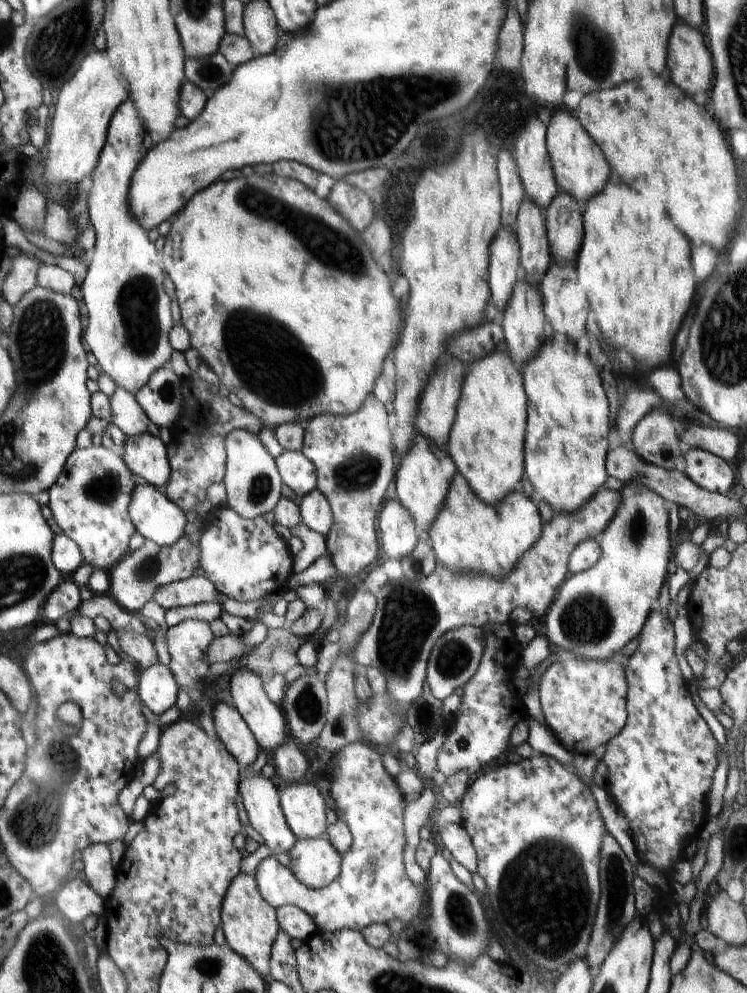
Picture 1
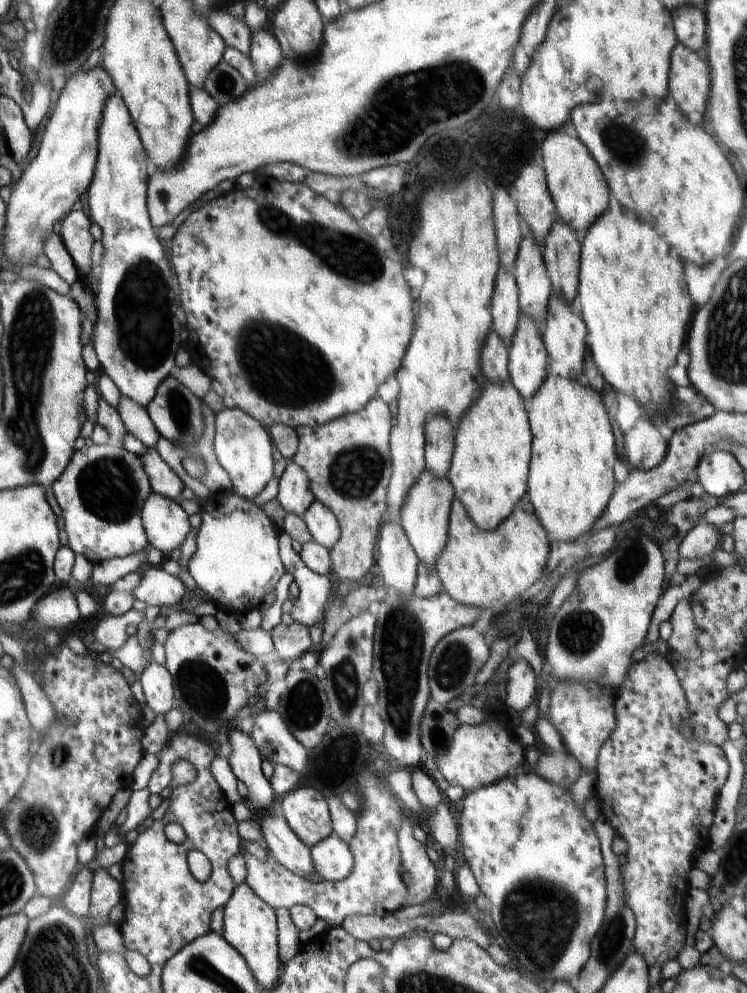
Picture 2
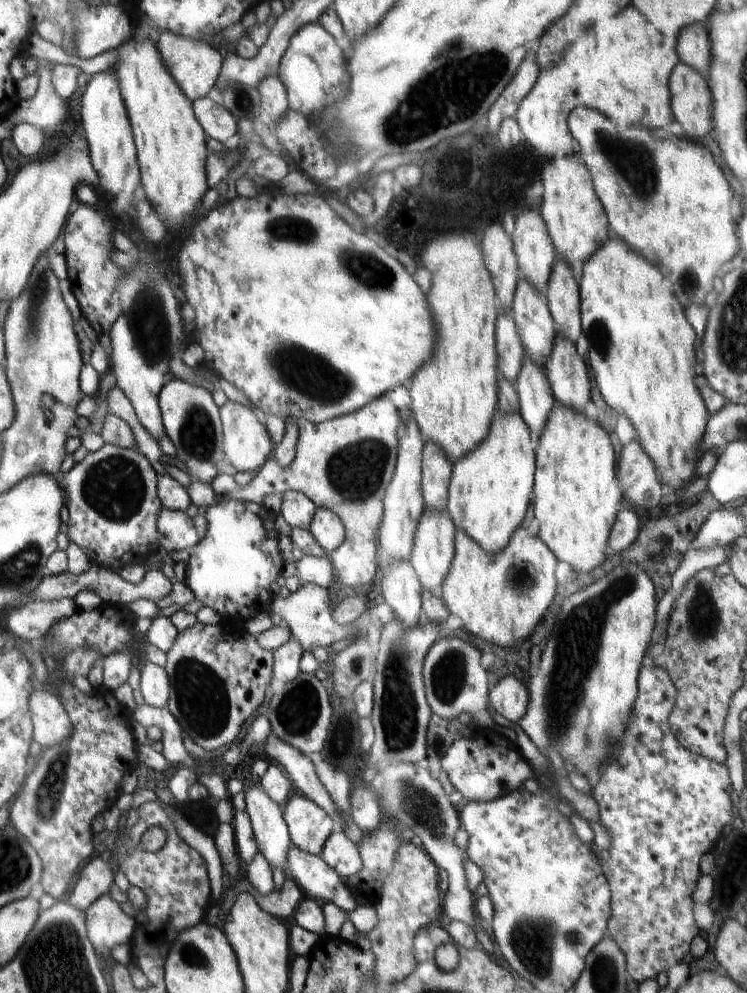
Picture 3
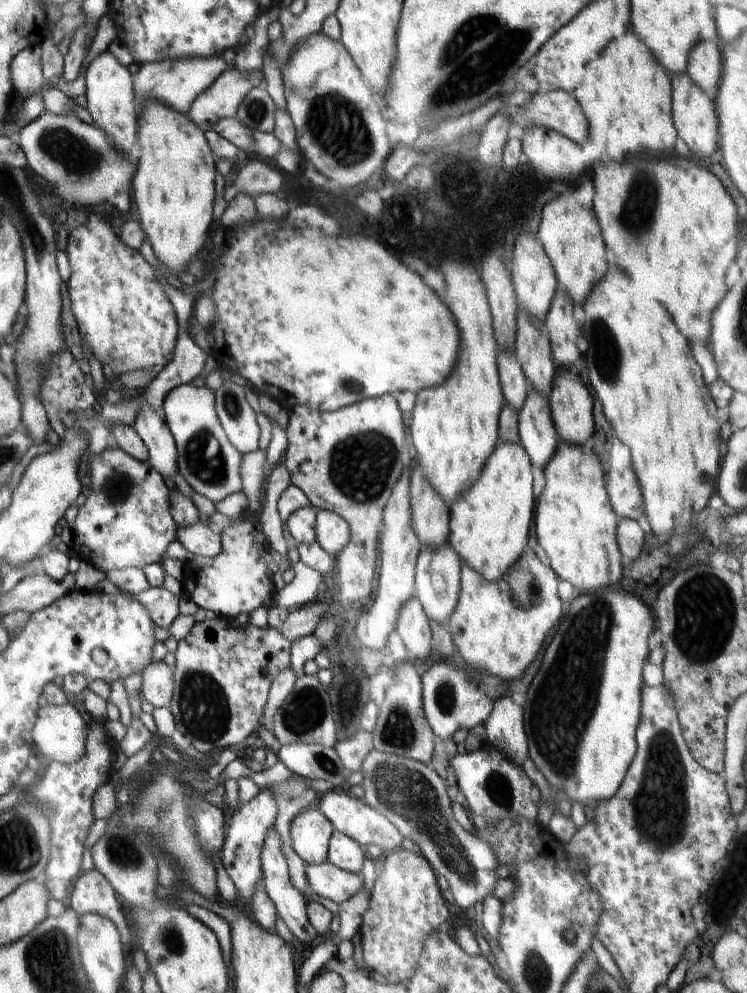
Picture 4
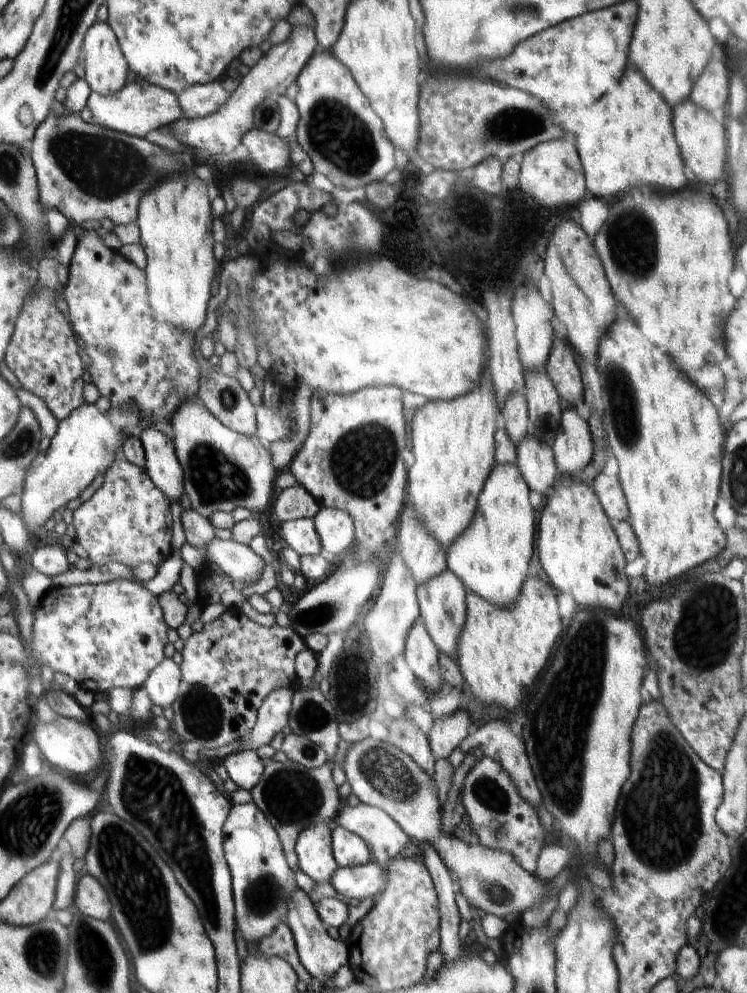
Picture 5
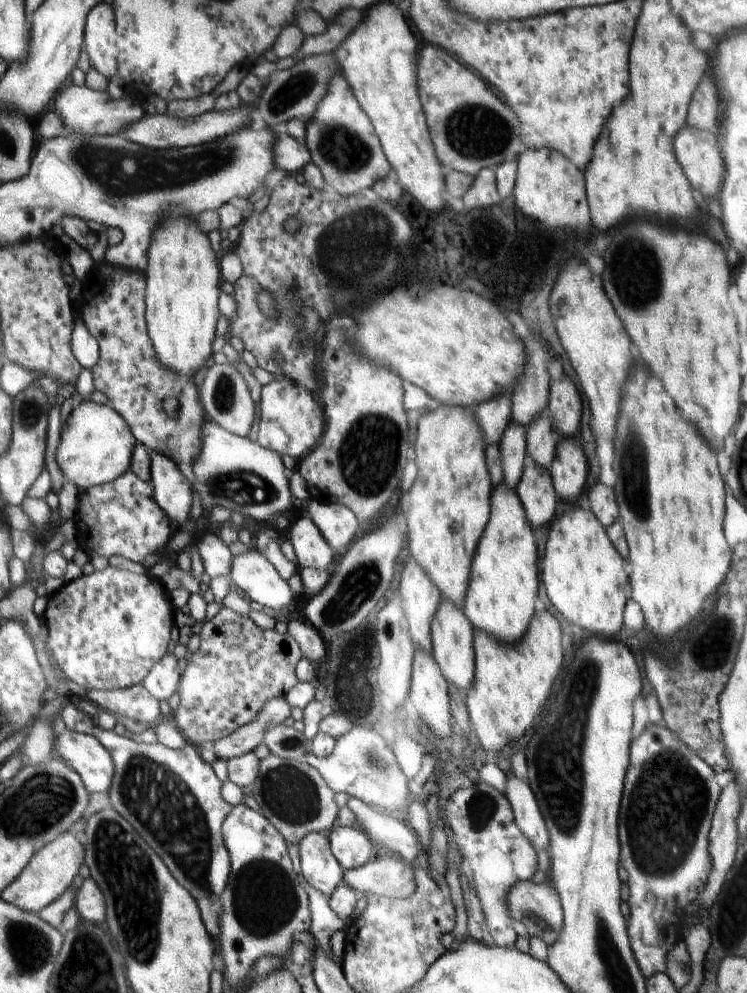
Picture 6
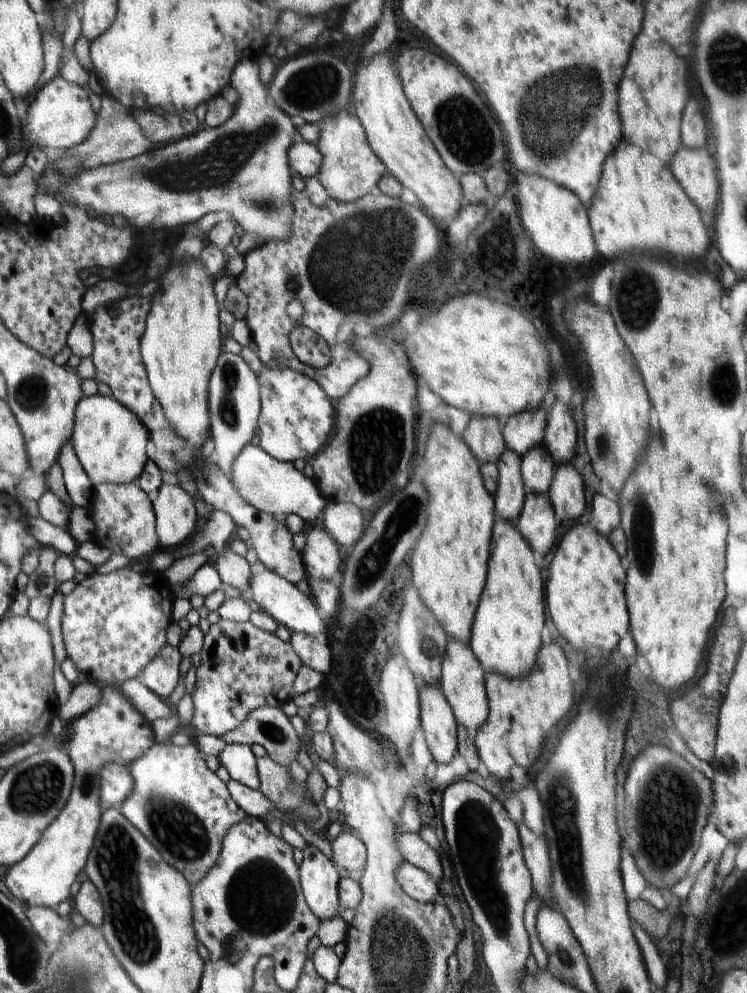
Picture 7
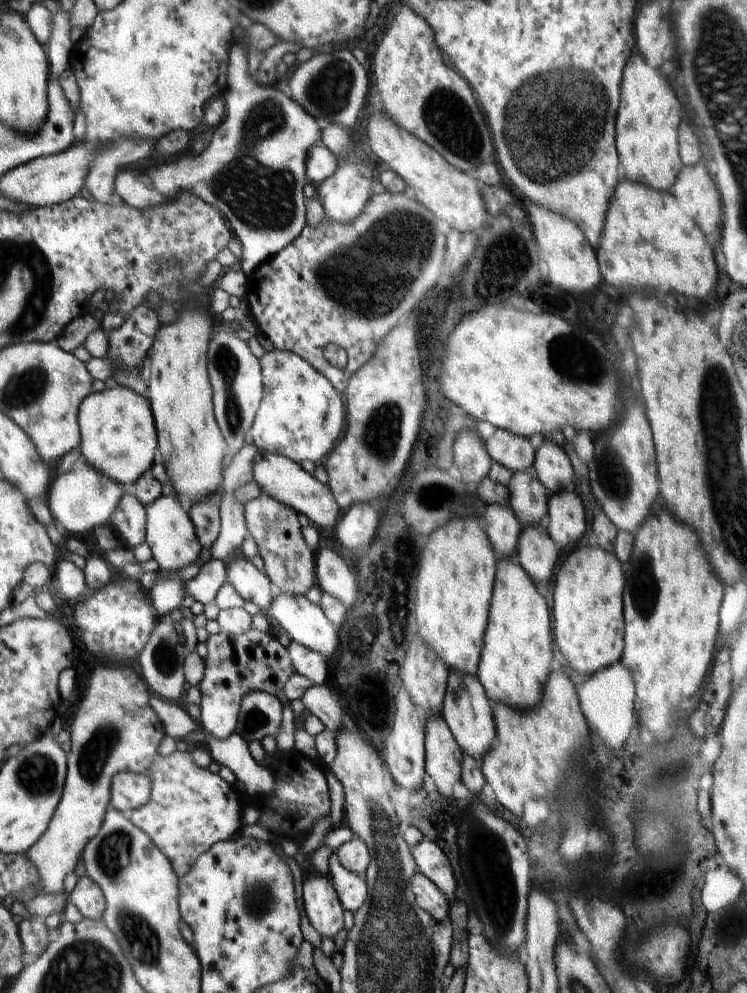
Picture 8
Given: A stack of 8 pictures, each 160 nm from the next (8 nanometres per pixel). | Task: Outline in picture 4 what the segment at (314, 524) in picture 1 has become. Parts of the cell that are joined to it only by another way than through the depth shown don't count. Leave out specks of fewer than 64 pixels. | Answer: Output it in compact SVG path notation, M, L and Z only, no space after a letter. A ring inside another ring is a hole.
M320 509L315 524L316 541L333 557L348 544L351 530L348 523L336 512Z

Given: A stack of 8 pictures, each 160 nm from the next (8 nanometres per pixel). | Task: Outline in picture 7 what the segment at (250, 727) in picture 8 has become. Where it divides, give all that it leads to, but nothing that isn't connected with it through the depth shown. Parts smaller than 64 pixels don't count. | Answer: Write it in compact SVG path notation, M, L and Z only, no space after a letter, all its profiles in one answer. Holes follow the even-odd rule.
M260 706L250 710L240 728L236 728L232 736L226 736L226 740L250 747L260 744L268 753L267 756L286 767L301 751L299 737L281 706Z

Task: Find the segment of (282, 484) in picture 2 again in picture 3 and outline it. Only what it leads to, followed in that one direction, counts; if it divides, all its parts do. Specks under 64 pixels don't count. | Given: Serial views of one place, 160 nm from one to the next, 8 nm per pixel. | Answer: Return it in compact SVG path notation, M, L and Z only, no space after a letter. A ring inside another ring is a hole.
M285 490L282 493L282 518L291 528L300 527L308 529L317 506L301 492Z

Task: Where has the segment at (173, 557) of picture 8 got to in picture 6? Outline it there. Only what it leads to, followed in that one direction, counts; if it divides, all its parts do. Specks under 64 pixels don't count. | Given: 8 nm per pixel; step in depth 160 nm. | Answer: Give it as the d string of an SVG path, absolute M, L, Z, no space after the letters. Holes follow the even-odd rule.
M150 452L150 457L152 458L152 464L150 464L150 484L154 486L155 500L167 516L170 516L172 520L176 520L179 528L183 525L180 522L184 522L190 516L190 508L192 508L192 496L190 494L192 494L193 490L190 490L190 484L184 478L187 472L174 464L172 460L168 460L166 456L158 454L158 452Z

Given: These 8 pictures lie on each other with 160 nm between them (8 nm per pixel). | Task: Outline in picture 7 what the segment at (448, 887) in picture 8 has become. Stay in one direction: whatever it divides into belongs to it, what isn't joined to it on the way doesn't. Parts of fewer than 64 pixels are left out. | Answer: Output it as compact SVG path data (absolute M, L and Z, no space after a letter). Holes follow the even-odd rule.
M404 832L397 838L398 850L400 850L404 861L416 866L416 868L420 868L423 872L428 872L428 875L436 883L440 882L444 870L438 852L428 844L425 836Z

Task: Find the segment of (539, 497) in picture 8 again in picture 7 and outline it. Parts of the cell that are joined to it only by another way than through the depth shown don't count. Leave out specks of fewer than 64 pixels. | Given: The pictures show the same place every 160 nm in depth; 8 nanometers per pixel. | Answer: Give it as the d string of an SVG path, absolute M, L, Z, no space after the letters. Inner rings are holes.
M542 444L534 445L521 458L521 475L526 492L548 492L556 464Z

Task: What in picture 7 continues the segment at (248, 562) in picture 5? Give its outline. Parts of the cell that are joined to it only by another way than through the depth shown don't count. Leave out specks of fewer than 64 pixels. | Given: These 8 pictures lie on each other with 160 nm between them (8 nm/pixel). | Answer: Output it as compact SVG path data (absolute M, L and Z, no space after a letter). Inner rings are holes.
M262 570L258 574L252 574L250 578L249 589L247 591L249 598L253 599L261 607L261 610L272 617L276 623L283 625L289 632L302 632L302 634L310 634L317 639L323 639L326 635L326 622L322 616L318 614L310 596L304 596L295 585L292 585L288 580L276 576L270 570Z

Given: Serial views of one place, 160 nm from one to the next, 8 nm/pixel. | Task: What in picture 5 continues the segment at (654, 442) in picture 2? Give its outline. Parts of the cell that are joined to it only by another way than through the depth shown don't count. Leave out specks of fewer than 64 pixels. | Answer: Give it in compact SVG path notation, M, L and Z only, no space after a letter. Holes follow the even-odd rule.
M602 472L594 479L592 488L610 522L629 520L627 498L617 474L606 476Z

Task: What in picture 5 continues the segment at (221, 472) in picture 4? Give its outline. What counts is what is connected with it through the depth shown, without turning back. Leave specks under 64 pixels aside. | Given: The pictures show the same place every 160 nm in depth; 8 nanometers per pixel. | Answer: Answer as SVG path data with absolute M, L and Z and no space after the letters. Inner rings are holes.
M198 398L190 399L179 406L179 410L171 418L171 432L175 451L182 462L184 478L186 478L183 492L188 494L191 508L196 510L199 515L209 519L214 512L232 512L240 506L240 508L248 508L257 516L268 506L270 496L272 496L272 481L276 478L276 469L271 463L268 448L256 436L249 437L229 429Z

